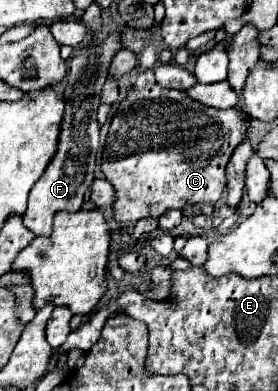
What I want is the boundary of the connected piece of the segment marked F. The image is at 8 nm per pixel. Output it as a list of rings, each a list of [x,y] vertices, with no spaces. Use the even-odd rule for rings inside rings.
[[[109,34],[101,44],[89,44],[77,50],[77,54],[69,62],[67,82],[65,82],[65,114],[59,132],[57,152],[53,162],[49,162],[45,174],[35,182],[29,192],[29,206],[23,214],[23,224],[35,234],[45,236],[51,232],[53,214],[57,210],[77,212],[83,204],[85,190],[93,182],[95,172],[95,156],[99,150],[99,124],[97,124],[97,108],[101,102],[101,88],[107,80],[107,72],[113,56],[121,50],[121,34]]]

